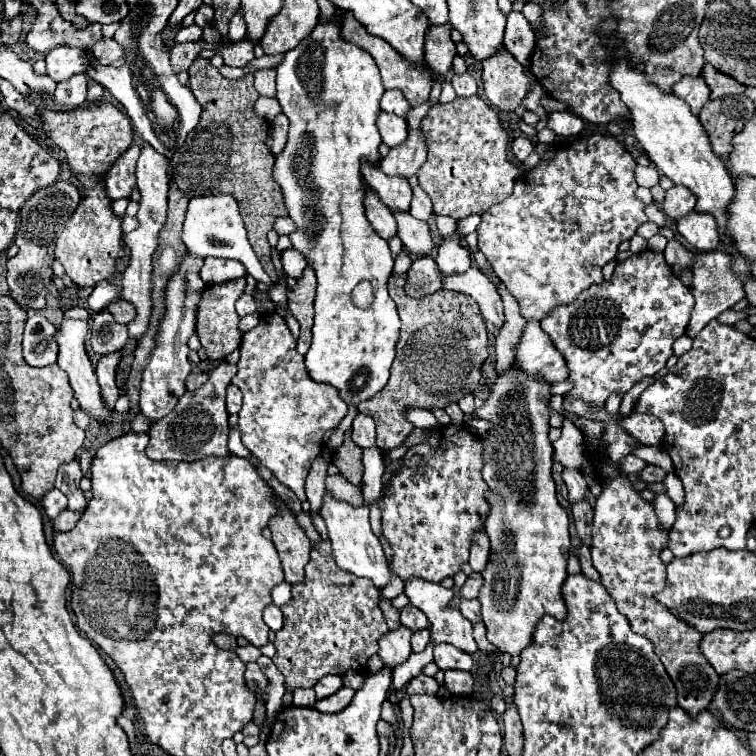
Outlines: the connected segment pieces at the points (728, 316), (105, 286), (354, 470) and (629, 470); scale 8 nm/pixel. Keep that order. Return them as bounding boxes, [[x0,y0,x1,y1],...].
[[717,309,747,325],[89,280,121,312],[333,430,363,486],[621,454,643,474]]

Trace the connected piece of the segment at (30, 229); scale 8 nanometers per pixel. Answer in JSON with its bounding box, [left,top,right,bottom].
[7,182,81,308]

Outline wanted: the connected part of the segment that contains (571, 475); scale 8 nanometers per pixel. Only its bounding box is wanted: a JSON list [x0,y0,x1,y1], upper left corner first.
[561,468,587,502]

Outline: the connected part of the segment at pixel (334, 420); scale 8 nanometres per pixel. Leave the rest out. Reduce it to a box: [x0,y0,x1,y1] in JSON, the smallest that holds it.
[231,310,347,502]

